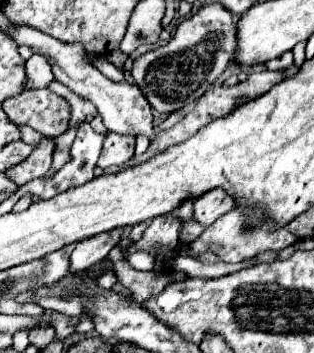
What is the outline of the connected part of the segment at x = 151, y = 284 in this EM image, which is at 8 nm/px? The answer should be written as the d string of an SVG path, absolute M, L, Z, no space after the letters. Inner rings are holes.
M115 246L109 252L109 260L115 262L115 274L119 282L131 292L135 302L145 302L151 296L157 296L169 284L167 272L137 272L121 256L123 256L121 246Z

